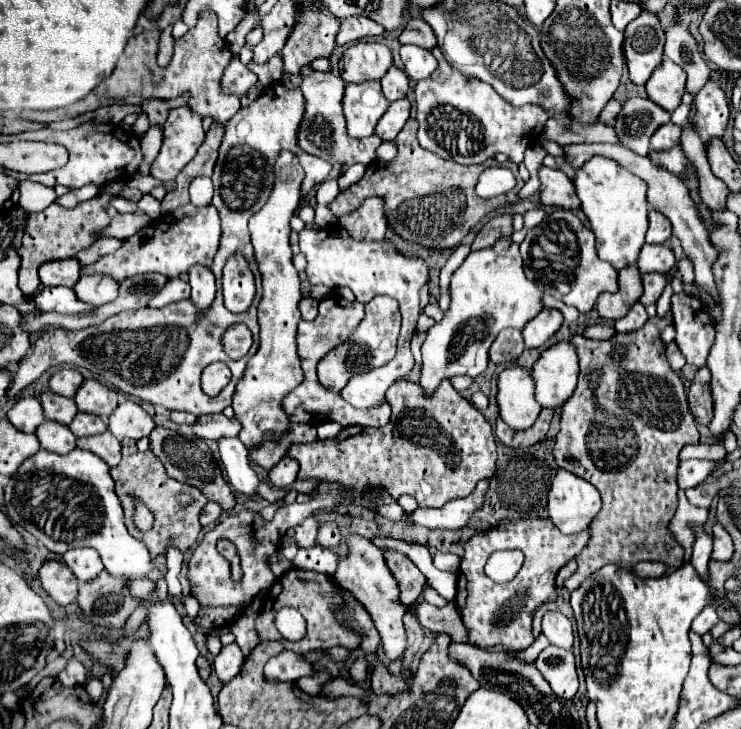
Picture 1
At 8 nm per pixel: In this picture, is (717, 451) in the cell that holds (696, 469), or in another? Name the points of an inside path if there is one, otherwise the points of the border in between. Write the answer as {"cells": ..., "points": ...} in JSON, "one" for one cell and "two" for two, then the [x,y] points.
{"cells":"two","points":[[680,461],[697,459],[710,460],[711,462],[722,462]]}

